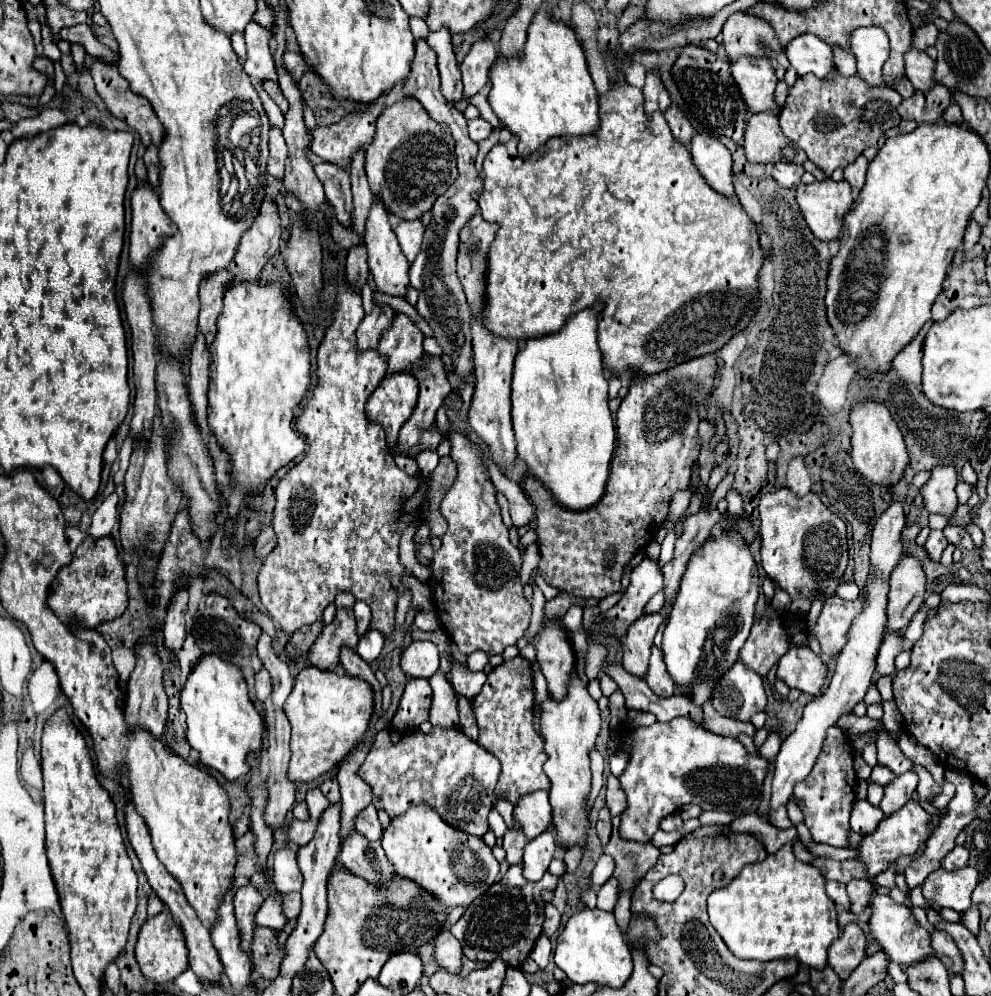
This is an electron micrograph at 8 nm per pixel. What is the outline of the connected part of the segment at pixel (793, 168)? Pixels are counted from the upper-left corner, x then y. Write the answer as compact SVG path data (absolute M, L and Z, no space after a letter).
M776 163L772 169L772 177L782 187L796 187L800 185L800 177L804 175L804 167L796 163Z

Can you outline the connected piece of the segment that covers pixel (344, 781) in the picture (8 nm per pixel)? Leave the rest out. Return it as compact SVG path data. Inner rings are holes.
M374 715L374 717L372 717L372 723L370 723L370 729L368 729L368 733L366 733L366 737L364 737L364 741L356 747L356 751L350 753L348 761L344 761L344 763L340 765L340 769L338 769L338 785L340 785L340 795L342 795L342 801L340 801L340 803L342 803L342 811L340 811L340 837L342 837L342 841L344 841L344 837L348 835L348 829L354 829L354 821L356 821L358 813L360 813L362 809L366 809L366 807L370 805L370 801L372 801L372 789L358 777L358 767L360 767L360 763L364 761L368 749L372 747L372 731L374 731L376 721L378 721L378 717Z

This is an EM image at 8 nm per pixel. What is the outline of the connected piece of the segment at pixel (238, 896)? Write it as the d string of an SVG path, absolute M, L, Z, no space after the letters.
M252 883L238 887L234 893L234 911L236 911L236 921L242 933L242 947L248 953L250 953L252 931L254 931L254 915L262 903L264 903L264 895Z

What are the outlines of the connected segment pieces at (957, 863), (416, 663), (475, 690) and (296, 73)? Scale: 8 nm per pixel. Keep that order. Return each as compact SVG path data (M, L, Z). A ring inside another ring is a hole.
M954 847L954 849L944 857L942 867L944 867L946 871L962 869L962 867L966 867L966 865L968 865L968 857L970 857L970 853L968 853L968 849L966 849L966 847Z
M414 641L406 651L402 651L400 667L408 677L430 679L440 667L436 645L430 641Z
M450 655L450 663L452 663L452 669L450 669L448 677L450 677L452 687L456 689L458 695L462 695L462 697L466 697L468 701L472 701L472 699L480 693L482 683L487 679L487 674L484 673L484 671L470 671L468 667L460 665L452 655Z
M292 51L284 53L284 65L290 71L290 75L294 77L294 81L298 81L306 71L310 71L308 63L304 61L304 57L300 53L292 53Z

